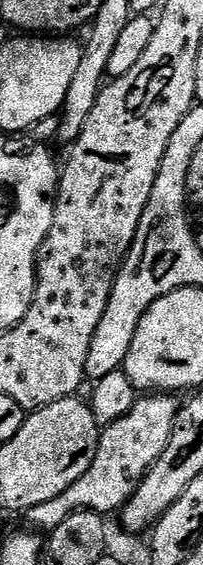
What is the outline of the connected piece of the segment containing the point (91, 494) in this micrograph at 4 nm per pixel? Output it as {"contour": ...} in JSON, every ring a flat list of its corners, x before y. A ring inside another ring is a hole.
{"contour":[[167,392,148,393,146,396,140,397,133,404,133,408,129,408,129,412,125,416,121,416,121,420,102,427,97,444,97,456,93,456,93,464,85,472,85,476,81,476,81,480,73,480,73,484,69,488,65,488,65,492,61,492,61,496,53,496,53,500,45,500,45,504,37,504,32,510,26,511,25,518,31,525,28,527,39,532,52,532,75,511,91,511,102,516,109,516,114,510,115,513,122,511,123,505,131,499,133,492,143,481,147,469,159,459,161,452,165,452,165,448,169,444,171,433,175,427,175,417,178,416,181,405,180,399,175,398,178,397]]}

